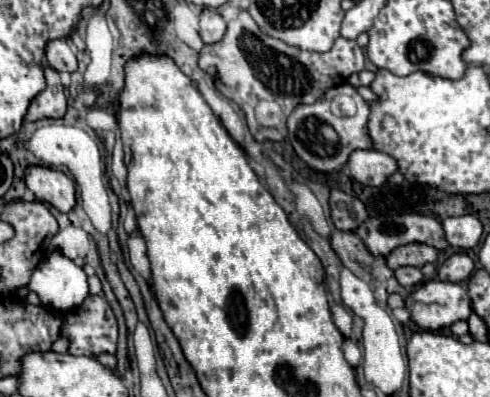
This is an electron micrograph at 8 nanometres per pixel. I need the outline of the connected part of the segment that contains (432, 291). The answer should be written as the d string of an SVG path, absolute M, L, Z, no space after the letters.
M423 282L417 292L411 292L405 300L405 308L411 318L425 330L439 330L459 320L467 320L471 304L467 304L467 290L453 282Z

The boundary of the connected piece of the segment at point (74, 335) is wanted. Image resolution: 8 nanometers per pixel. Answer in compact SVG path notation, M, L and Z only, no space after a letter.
M87 296L85 302L63 316L61 334L71 338L69 354L97 356L117 350L117 320L103 296Z

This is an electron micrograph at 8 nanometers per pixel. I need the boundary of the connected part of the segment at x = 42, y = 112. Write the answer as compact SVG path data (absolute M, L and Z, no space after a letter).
M47 68L45 78L47 88L35 96L35 100L27 110L27 120L31 122L41 118L63 118L67 112L67 96L59 80L59 74L53 68Z

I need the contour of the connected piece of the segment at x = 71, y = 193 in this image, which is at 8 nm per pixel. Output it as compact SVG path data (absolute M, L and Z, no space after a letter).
M29 166L25 184L37 200L55 206L59 212L71 212L75 206L75 182L61 170L49 166Z

